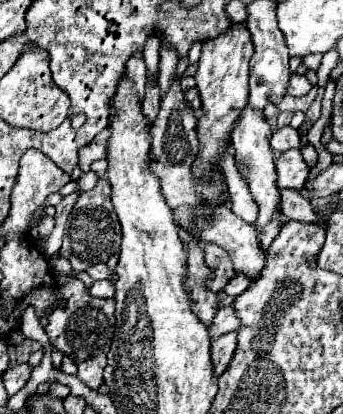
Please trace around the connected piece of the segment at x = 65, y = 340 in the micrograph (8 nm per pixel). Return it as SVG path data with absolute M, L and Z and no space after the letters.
M59 258L55 262L55 270L65 276L65 282L57 286L57 294L67 300L67 306L49 314L49 324L45 330L51 344L75 360L75 364L79 366L77 378L83 380L89 388L97 390L103 384L103 368L107 364L105 356L111 346L111 334L115 326L115 300L89 296L85 284L73 276L73 270L65 258Z

